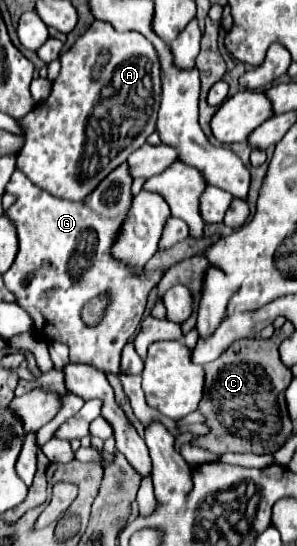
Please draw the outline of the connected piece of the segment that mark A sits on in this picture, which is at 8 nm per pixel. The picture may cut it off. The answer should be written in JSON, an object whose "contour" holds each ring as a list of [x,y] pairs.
{"contour":[[[93,22],[89,26],[89,30],[69,48],[61,54],[61,72],[57,76],[57,80],[53,82],[53,88],[51,88],[51,94],[45,102],[37,104],[29,114],[25,114],[25,118],[19,118],[17,124],[23,128],[25,132],[25,146],[23,150],[17,154],[17,170],[21,170],[35,186],[41,186],[43,190],[47,190],[49,194],[53,194],[55,198],[65,198],[65,200],[71,200],[71,202],[81,202],[83,198],[89,196],[89,192],[93,192],[101,180],[107,178],[107,174],[111,170],[115,170],[119,164],[123,164],[127,160],[127,156],[137,150],[139,146],[145,144],[145,138],[155,130],[155,120],[157,120],[157,110],[159,110],[159,102],[161,102],[161,76],[159,76],[159,58],[157,58],[157,50],[153,50],[153,44],[143,36],[143,34],[137,34],[133,30],[129,32],[119,32],[119,30],[113,30],[113,26],[109,26],[109,22]]]}

